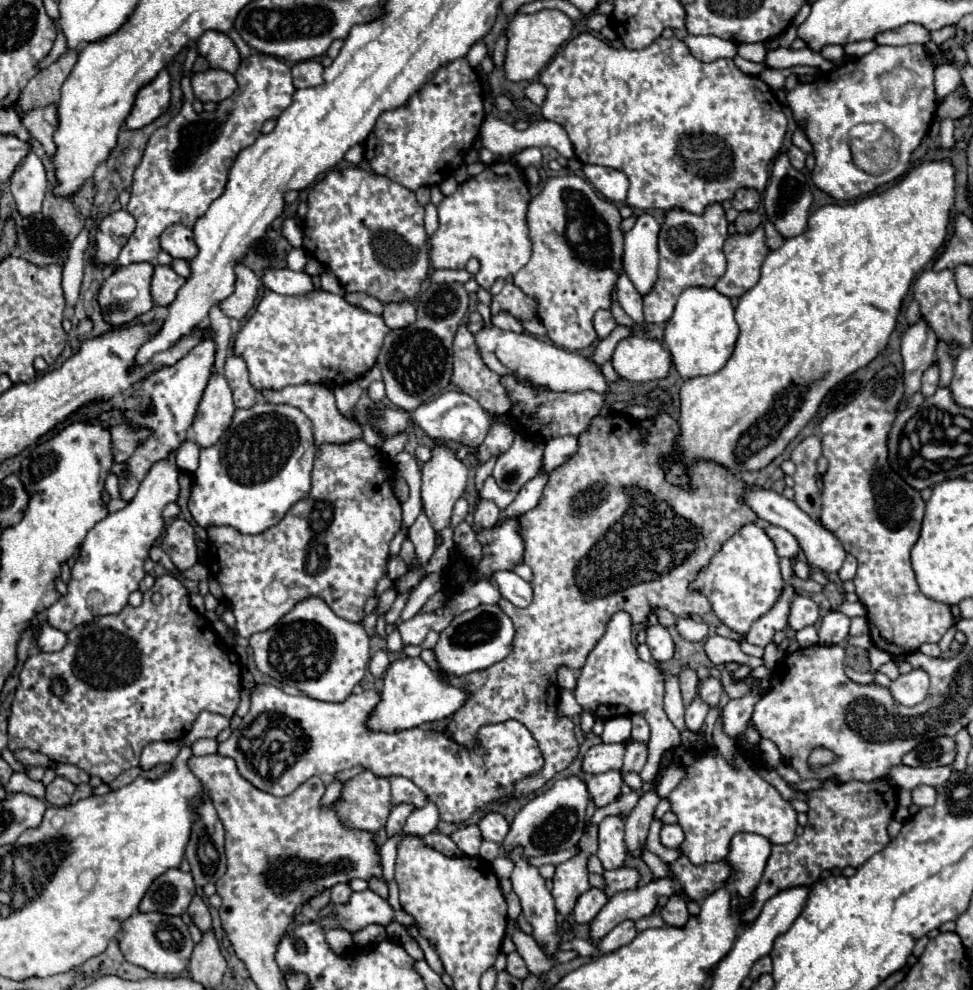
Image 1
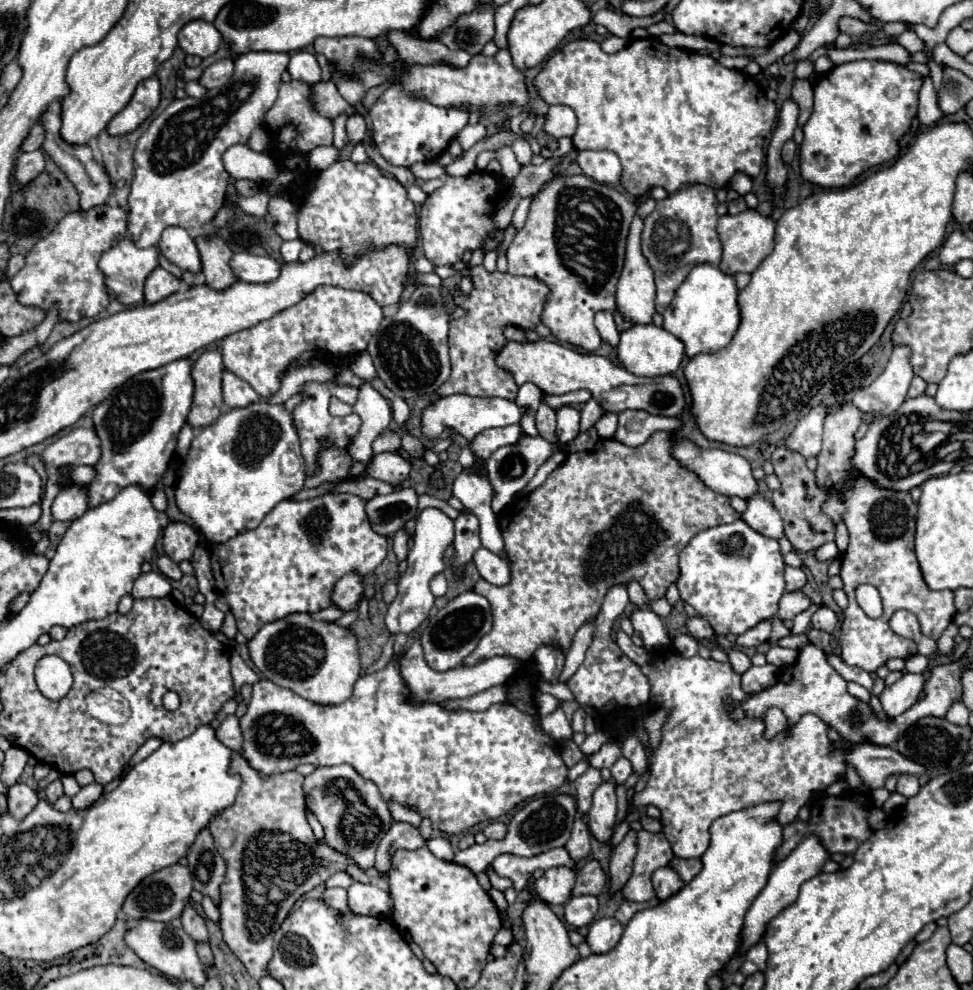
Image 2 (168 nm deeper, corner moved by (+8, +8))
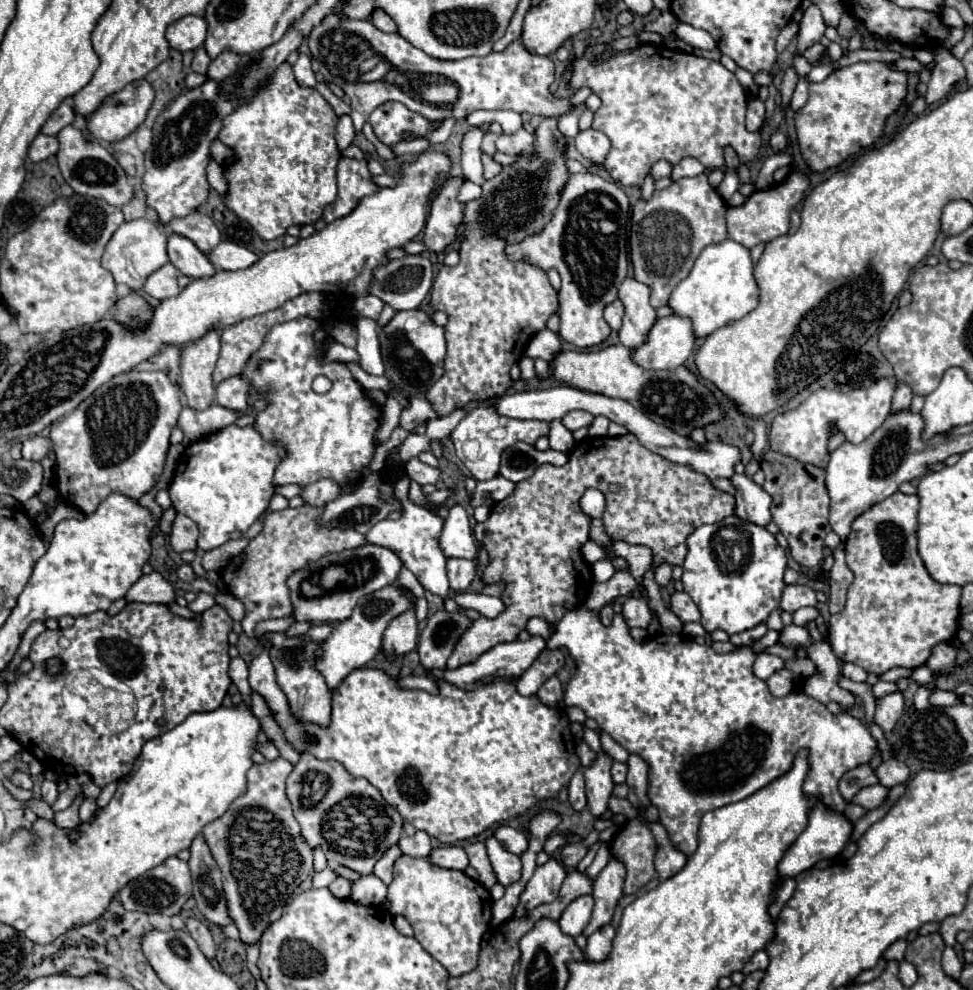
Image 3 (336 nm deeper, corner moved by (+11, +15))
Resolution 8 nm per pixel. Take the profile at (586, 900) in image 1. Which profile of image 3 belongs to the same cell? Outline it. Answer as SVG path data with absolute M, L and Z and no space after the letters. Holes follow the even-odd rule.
M583 895L579 899L575 899L561 915L559 919L559 927L565 935L569 937L577 937L581 935L581 931L585 929L585 925L589 923L593 911L593 897L591 895Z

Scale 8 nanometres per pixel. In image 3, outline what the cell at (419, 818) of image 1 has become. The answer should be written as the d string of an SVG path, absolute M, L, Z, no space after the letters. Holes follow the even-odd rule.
M417 831L413 837L405 837L399 841L399 849L409 857L427 857L431 851L431 839L425 831Z

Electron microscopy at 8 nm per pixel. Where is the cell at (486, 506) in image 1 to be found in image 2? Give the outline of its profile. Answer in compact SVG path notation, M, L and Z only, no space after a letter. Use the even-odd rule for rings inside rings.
M460 514L456 518L456 538L454 538L454 548L456 548L456 560L454 566L462 566L472 560L474 552L480 548L480 530L478 530L478 520L474 514Z

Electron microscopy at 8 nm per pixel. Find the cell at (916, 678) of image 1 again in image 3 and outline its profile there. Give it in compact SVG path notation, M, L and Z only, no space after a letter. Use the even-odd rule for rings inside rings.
M897 691L897 693L891 693L883 699L877 701L877 711L875 711L875 723L887 733L887 731L893 731L893 727L897 725L901 713L903 713L903 707L905 707L905 701L903 701L903 695Z

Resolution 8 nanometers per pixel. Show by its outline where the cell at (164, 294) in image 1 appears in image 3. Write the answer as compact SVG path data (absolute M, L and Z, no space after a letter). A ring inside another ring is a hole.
M167 263L163 265L159 271L155 271L153 275L147 277L145 281L145 293L155 297L155 299L169 299L175 297L179 293L179 285L177 285L177 275L179 271Z

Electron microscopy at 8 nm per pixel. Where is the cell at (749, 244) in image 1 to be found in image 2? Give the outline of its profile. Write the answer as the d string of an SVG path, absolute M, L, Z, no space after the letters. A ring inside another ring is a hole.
M746 210L736 216L722 216L718 220L718 236L722 242L722 260L720 268L724 272L754 272L758 264L772 252L774 248L774 228L776 222L770 216L760 216L756 210Z

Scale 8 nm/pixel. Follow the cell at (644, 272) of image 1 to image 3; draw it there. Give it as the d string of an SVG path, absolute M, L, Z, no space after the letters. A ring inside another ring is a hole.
M627 277L619 287L619 299L625 303L623 327L619 331L621 345L637 349L645 343L649 329L657 321L655 309L649 305L649 287Z

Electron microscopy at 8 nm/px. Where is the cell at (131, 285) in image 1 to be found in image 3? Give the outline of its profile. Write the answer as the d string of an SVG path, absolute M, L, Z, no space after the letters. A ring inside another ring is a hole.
M133 219L133 221L125 221L115 231L111 241L107 243L107 249L103 253L101 263L105 269L109 269L113 273L117 283L125 283L133 291L139 291L139 289L143 289L143 283L147 281L147 277L151 273L155 273L157 269L161 269L167 261L169 261L169 257L167 257L167 233L163 229L159 229L149 219Z

